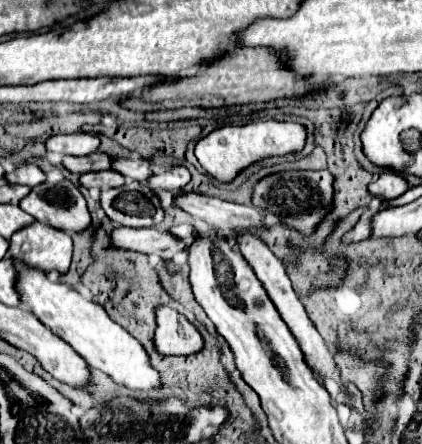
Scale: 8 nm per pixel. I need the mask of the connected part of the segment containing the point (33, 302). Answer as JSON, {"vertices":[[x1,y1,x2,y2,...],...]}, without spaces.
{"vertices":[[34,268,18,272,16,292,20,294,20,302,26,304,44,326,48,326,56,336,68,342,84,360,88,360,92,368,98,368,108,374,116,384,126,386,130,390,150,390,160,386,158,374,150,366,140,342,136,342,136,338,124,332,122,326,112,322,106,310,94,300,86,298,68,284,50,282,42,270]]}

